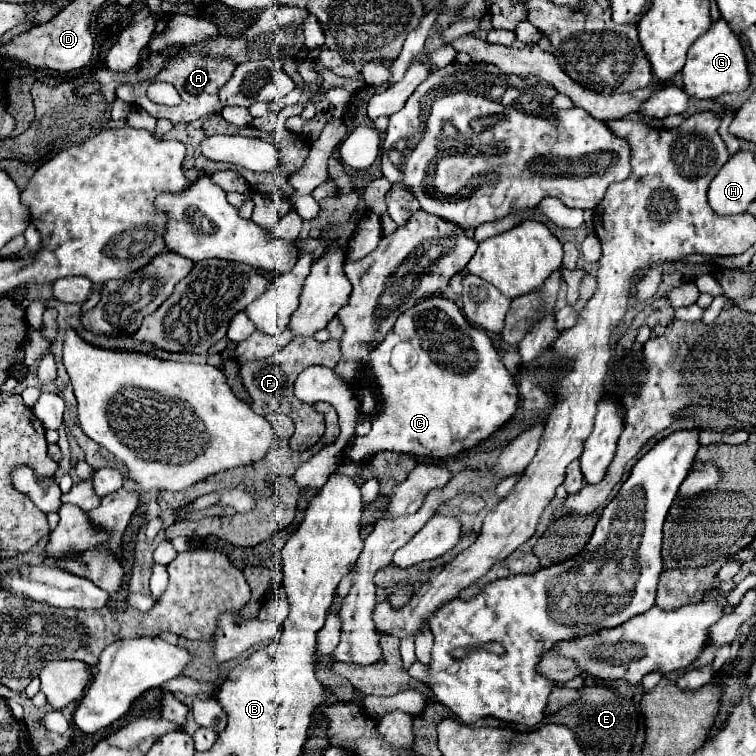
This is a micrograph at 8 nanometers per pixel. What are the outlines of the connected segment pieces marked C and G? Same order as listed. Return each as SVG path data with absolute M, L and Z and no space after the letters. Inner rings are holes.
M429 296L413 306L413 310L403 312L387 338L375 348L367 366L367 378L375 386L379 398L379 408L371 416L371 432L367 436L357 436L347 448L347 456L353 462L367 462L371 454L381 450L407 452L417 456L447 458L461 450L473 448L487 436L491 436L499 426L503 426L517 410L517 386L509 372L505 370L499 354L485 330L475 328L459 310L459 306L443 296ZM399 342L409 342L415 346L415 362L405 372L397 372L391 366L391 352Z
M721 18L717 20L705 36L697 38L687 52L687 62L683 66L683 88L691 98L717 98L727 92L743 92L751 84L751 74L747 68L747 58L739 36Z

